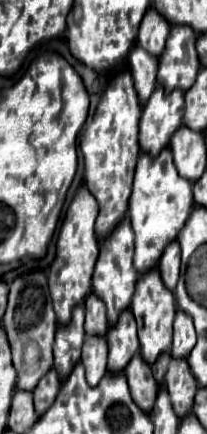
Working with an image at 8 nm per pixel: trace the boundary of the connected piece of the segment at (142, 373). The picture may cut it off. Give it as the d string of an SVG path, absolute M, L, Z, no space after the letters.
M136 354L130 364L124 370L124 376L128 380L128 388L132 394L132 400L138 404L138 408L146 414L152 412L154 408L154 400L158 394L158 384L152 376L152 368L150 364L146 364L142 360L140 354Z

